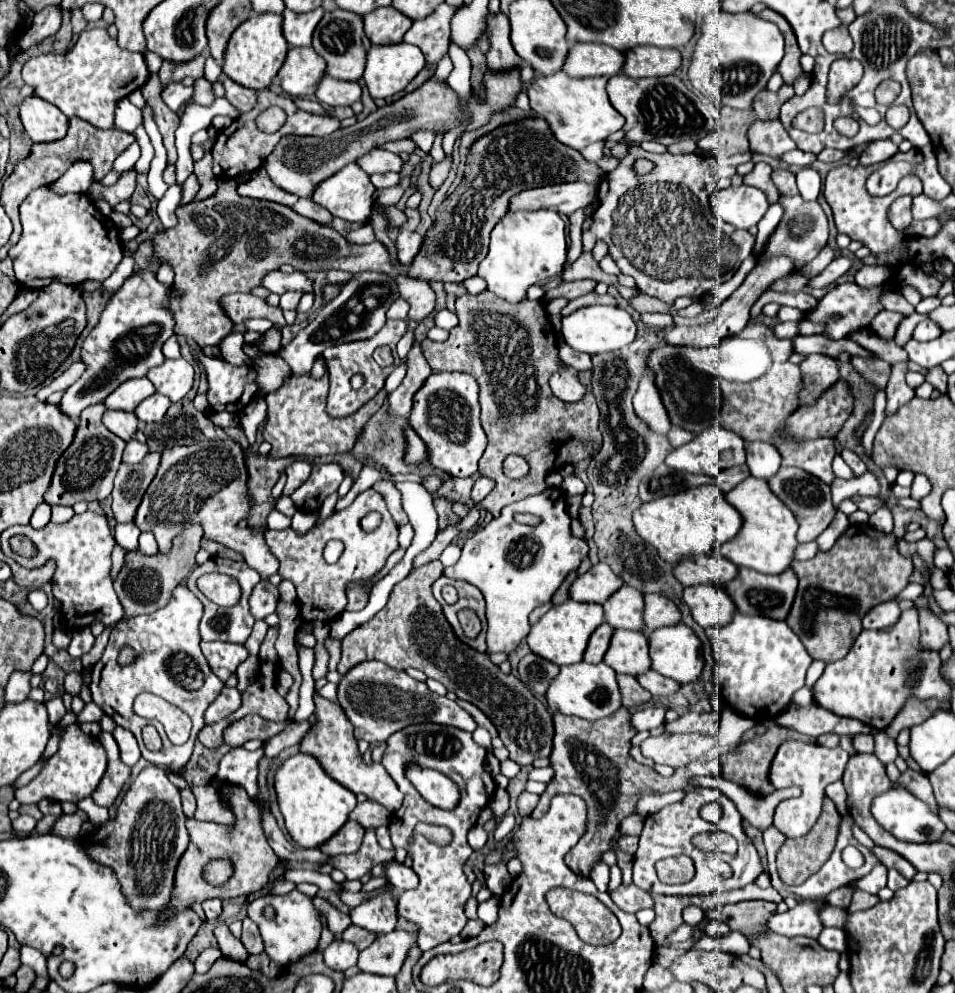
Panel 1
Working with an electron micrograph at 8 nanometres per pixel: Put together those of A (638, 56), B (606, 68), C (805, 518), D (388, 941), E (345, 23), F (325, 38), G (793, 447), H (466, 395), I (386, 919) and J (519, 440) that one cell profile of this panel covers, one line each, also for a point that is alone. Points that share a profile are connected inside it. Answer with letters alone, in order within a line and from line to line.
A
B
C
D
E F
G
H
I
J

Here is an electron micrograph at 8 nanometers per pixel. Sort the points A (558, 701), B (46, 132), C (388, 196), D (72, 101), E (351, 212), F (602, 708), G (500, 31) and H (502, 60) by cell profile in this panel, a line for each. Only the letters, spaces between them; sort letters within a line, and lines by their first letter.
A F
B
C
D
E
G H

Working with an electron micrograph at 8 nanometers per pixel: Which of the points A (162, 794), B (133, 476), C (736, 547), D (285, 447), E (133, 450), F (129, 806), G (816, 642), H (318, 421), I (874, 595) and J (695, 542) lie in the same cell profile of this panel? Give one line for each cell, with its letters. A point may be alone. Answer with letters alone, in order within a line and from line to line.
A F
B
C
D H
E
G I
J

